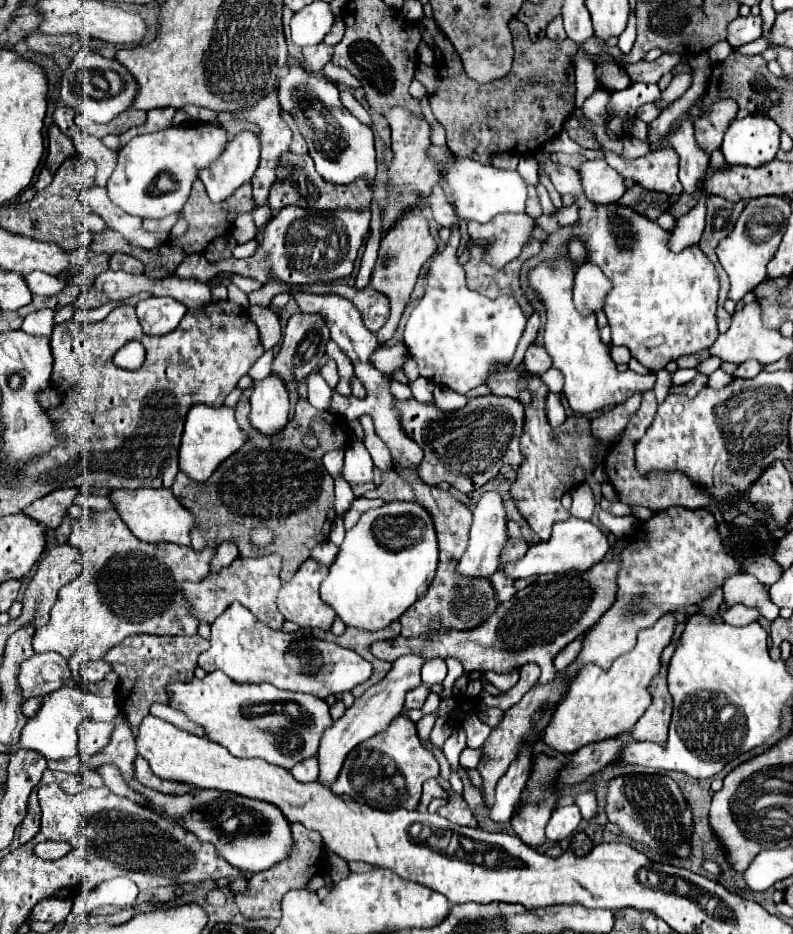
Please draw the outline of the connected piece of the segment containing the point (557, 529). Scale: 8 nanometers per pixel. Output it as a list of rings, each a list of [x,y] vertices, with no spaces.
[[[570,517],[566,521],[556,521],[552,537],[548,541],[540,541],[538,545],[532,545],[522,559],[510,561],[502,567],[504,575],[510,579],[526,579],[532,575],[548,575],[548,573],[564,573],[570,569],[586,571],[592,565],[600,563],[604,555],[610,551],[608,535],[600,531],[592,521]]]

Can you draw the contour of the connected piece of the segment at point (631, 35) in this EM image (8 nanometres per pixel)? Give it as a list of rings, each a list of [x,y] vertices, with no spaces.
[[[631,9],[626,29],[619,36],[618,39],[619,39],[617,44],[618,48],[623,53],[629,53],[636,39],[636,17]]]

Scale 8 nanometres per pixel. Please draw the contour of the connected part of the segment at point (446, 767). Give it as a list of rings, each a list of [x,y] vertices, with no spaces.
[[[437,748],[433,749],[431,752],[440,765],[440,775],[442,775],[444,779],[449,780],[449,776],[451,773],[450,764],[446,759],[443,751],[440,748]]]

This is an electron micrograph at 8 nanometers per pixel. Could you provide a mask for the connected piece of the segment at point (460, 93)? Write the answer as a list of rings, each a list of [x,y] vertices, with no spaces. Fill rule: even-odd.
[[[422,19],[418,23],[422,39],[436,53],[436,69],[440,75],[440,91],[430,97],[432,113],[438,123],[446,129],[446,141],[450,151],[458,157],[470,157],[480,163],[492,161],[498,153],[516,155],[536,155],[546,139],[562,131],[564,105],[574,105],[574,67],[568,57],[578,51],[578,45],[570,39],[554,41],[542,37],[532,41],[526,25],[520,19],[510,21],[512,43],[514,43],[514,63],[504,79],[492,81],[488,85],[478,85],[468,79],[456,49],[446,41],[444,33],[434,21]],[[522,89],[524,95],[516,97],[514,91]]]

